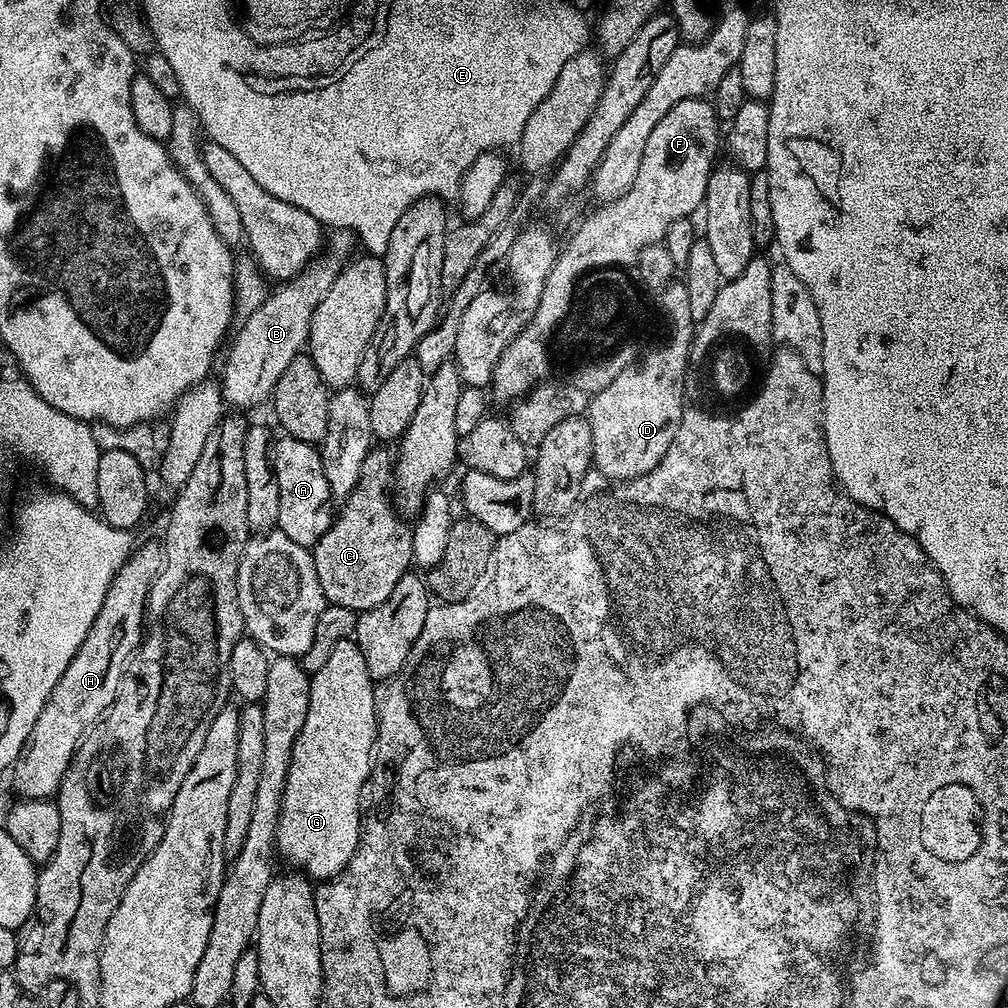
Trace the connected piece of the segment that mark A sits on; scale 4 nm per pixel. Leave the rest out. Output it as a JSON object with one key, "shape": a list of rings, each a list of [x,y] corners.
{"shape":[[[281,435],[274,444],[276,477],[278,478],[278,522],[276,528],[290,542],[311,549],[312,545],[332,527],[334,519],[334,501],[330,482],[322,474],[322,458],[317,445],[307,444],[293,436]]]}

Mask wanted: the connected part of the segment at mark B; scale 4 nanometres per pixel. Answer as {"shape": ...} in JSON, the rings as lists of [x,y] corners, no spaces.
{"shape":[[[333,231],[327,237],[326,250],[311,260],[295,279],[277,287],[280,288],[277,292],[276,289],[271,291],[262,306],[243,319],[240,333],[233,340],[228,361],[224,364],[222,391],[224,403],[229,409],[256,408],[263,400],[265,403],[271,397],[286,366],[290,366],[290,362],[294,362],[294,358],[305,351],[314,310],[318,310],[322,298],[326,298],[330,291],[330,286],[334,286],[334,282],[340,277],[340,271],[353,255],[352,247],[357,247],[357,244],[355,232]]]}

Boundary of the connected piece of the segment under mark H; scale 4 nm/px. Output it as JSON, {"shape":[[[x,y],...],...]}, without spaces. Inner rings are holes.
{"shape":[[[159,543],[144,544],[141,548],[139,545],[118,570],[114,582],[110,582],[110,590],[106,592],[102,610],[98,612],[86,642],[82,642],[78,654],[66,668],[66,674],[58,678],[58,686],[50,694],[42,714],[38,714],[38,722],[34,722],[34,730],[30,730],[30,738],[26,738],[20,757],[11,769],[10,777],[17,797],[25,800],[55,797],[78,745],[90,730],[97,727],[98,721],[114,702],[124,681],[124,673],[142,643],[148,595],[161,563]]]}

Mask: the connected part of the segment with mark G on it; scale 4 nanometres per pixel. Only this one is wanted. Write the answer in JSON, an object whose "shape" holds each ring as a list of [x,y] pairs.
{"shape":[[[352,638],[338,642],[326,666],[311,673],[310,679],[310,706],[306,710],[306,722],[302,722],[302,730],[294,742],[290,770],[286,774],[276,850],[279,859],[284,859],[288,866],[302,870],[313,881],[323,882],[331,880],[348,865],[360,844],[360,791],[372,772],[372,752],[376,748],[376,689],[370,670],[366,670],[366,658],[362,658],[362,650]]]}

